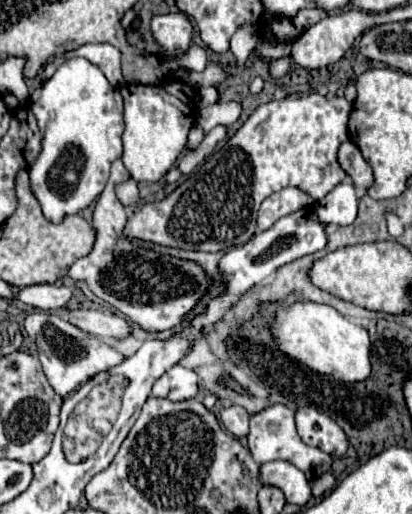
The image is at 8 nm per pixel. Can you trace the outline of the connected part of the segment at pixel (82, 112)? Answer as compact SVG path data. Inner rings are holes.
M71 58L29 96L29 108L43 134L41 152L29 166L31 192L43 208L43 216L59 224L97 200L109 180L113 160L121 158L123 98L97 66L85 58Z

